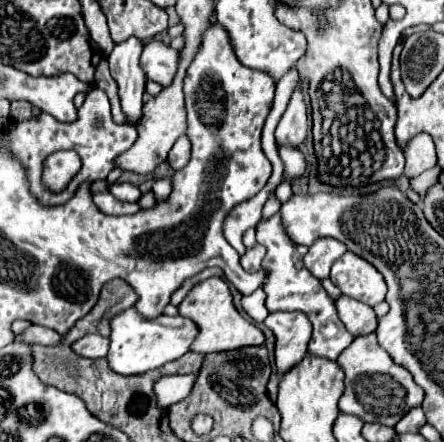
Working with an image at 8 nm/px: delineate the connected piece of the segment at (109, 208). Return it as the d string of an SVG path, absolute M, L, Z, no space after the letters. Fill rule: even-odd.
M109 192L107 194L95 194L93 196L95 206L107 214L107 216L125 216L125 214L135 214L137 210L141 210L139 204L129 204L129 202L121 202L117 198L113 198Z

